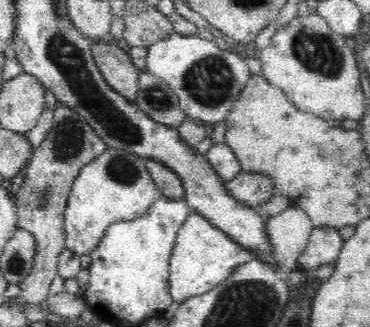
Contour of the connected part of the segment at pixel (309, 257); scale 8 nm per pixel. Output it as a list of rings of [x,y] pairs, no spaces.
[[[315,227],[310,234],[306,249],[298,257],[298,270],[314,273],[321,265],[335,264],[344,241],[338,228]]]

